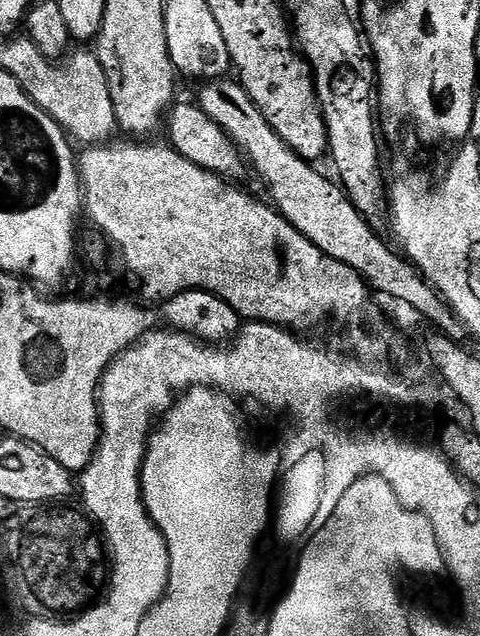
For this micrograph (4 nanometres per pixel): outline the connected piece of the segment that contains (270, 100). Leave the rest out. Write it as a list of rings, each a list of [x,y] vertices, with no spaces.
[[[239,63],[234,71],[238,82],[264,113],[265,120],[299,157],[311,163],[325,158],[329,152],[327,125],[318,102],[311,66],[269,67],[266,63]]]

